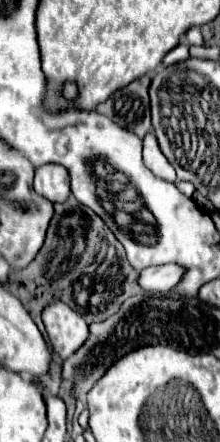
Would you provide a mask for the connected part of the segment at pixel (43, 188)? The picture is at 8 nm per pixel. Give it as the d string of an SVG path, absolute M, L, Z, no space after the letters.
M42 165L36 169L34 191L50 203L64 203L70 195L68 171L62 165Z

